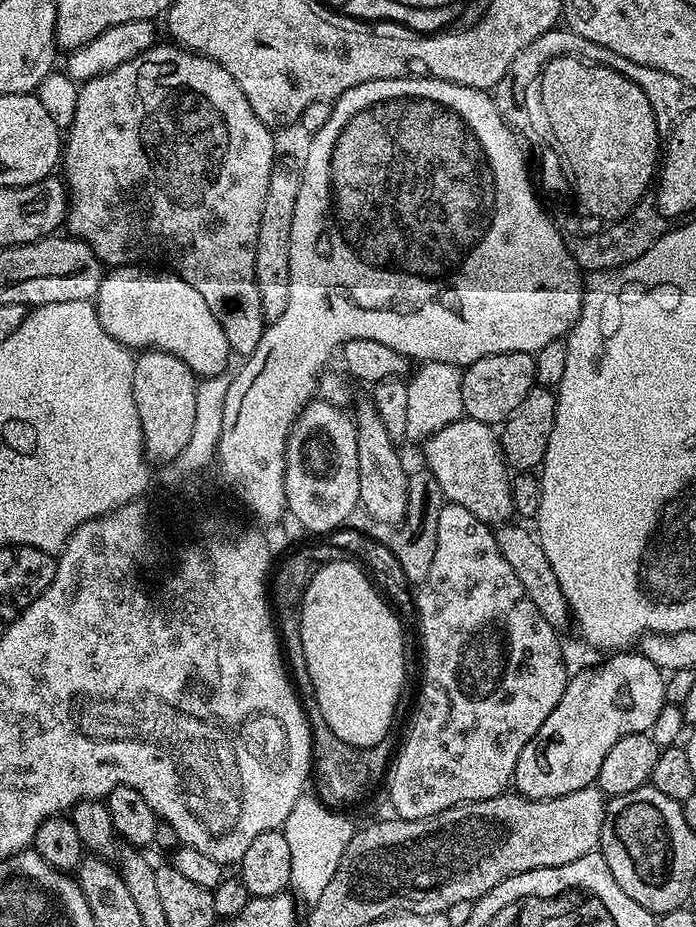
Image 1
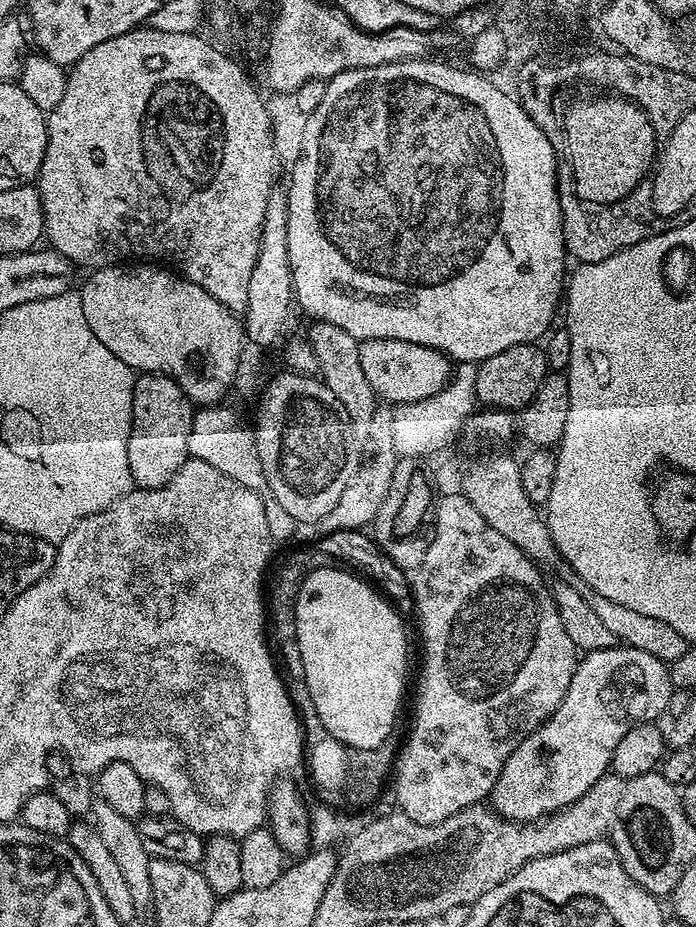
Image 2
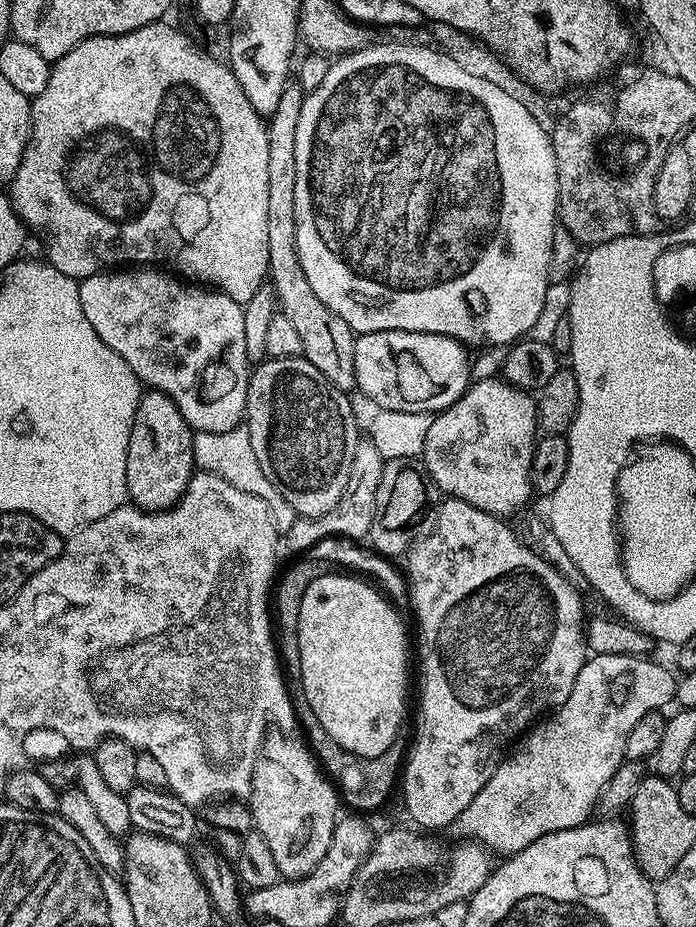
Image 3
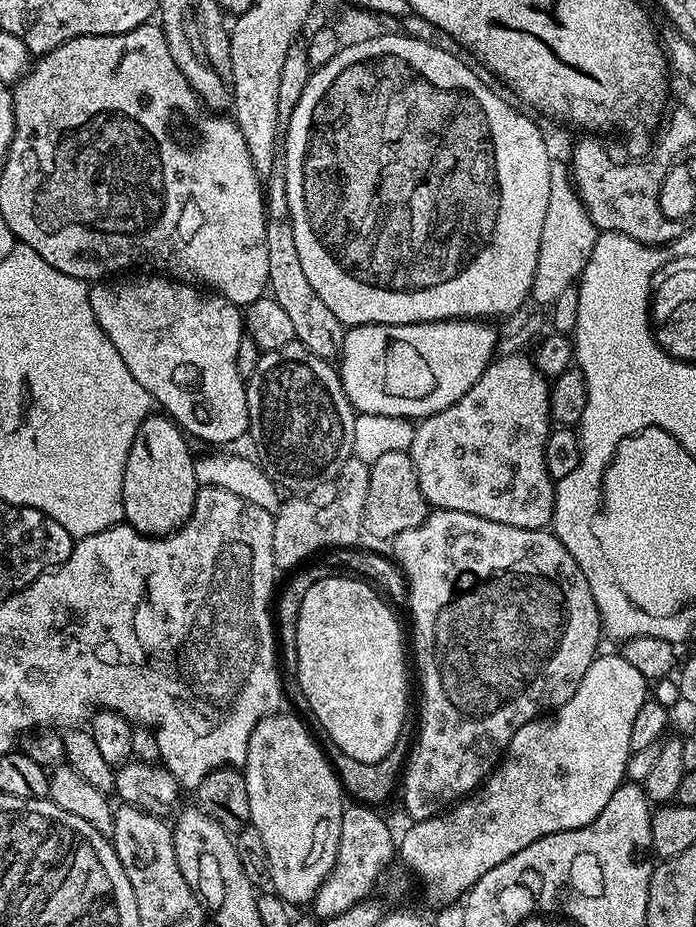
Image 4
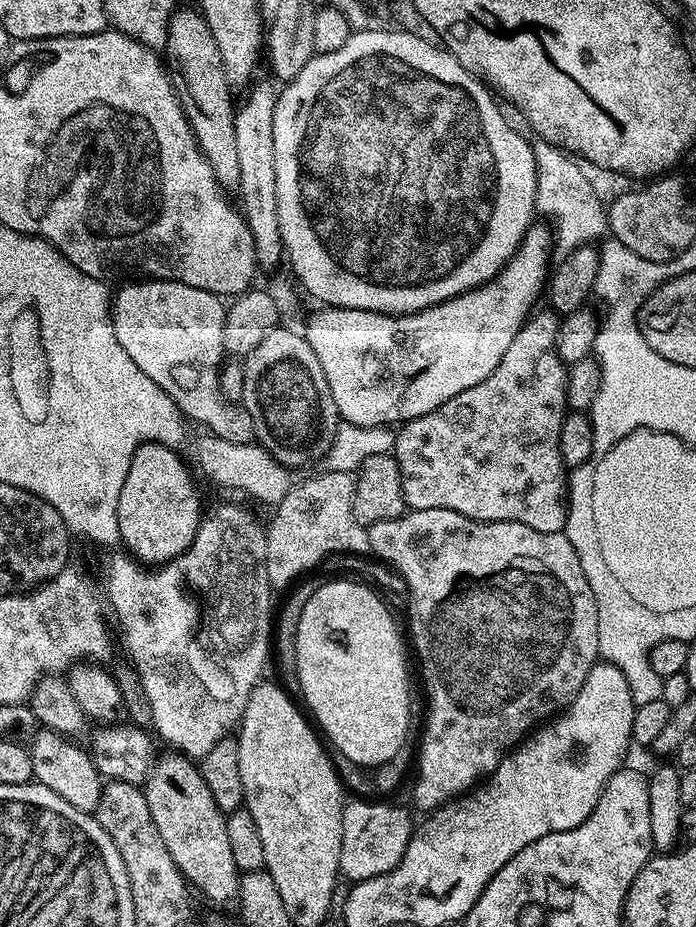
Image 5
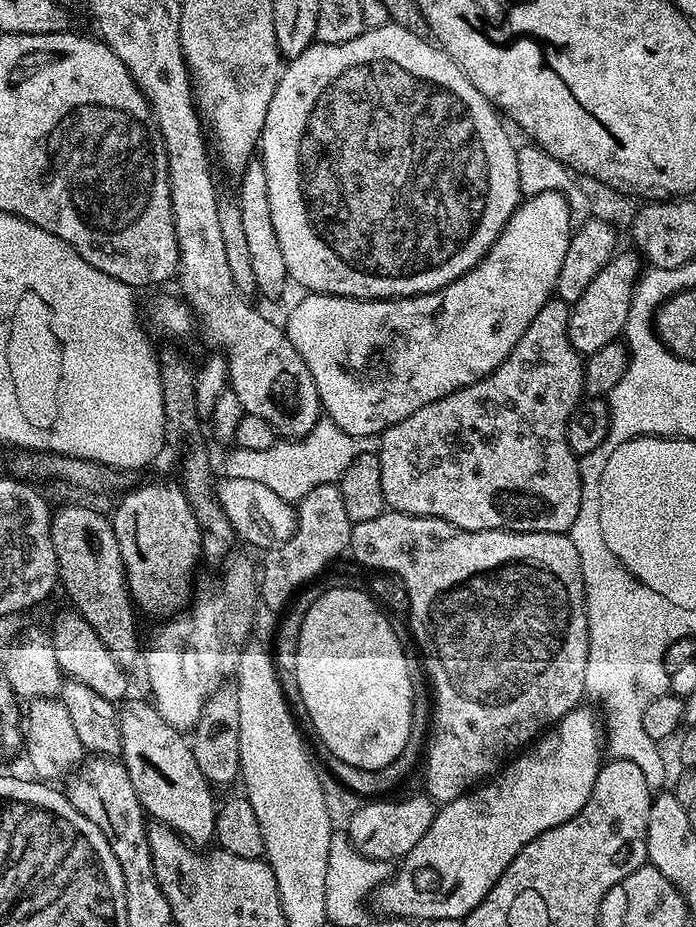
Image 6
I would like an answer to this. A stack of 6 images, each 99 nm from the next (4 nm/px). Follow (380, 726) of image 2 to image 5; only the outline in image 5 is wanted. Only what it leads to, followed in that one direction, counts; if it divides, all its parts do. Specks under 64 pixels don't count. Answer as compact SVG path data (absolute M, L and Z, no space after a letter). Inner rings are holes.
M352 578L347 579L348 580L328 580L325 582L325 584L321 583L319 586L317 586L314 590L314 594L310 594L310 602L306 602L306 606L302 610L302 618L298 618L298 630L296 631L296 673L298 674L298 678L300 679L299 695L301 697L304 696L305 705L303 704L303 707L307 709L307 711L310 713L311 719L314 721L315 727L319 729L319 731L322 733L323 739L327 741L329 745L331 745L330 743L333 744L331 747L335 749L335 751L341 752L343 756L345 756L346 758L350 758L350 762L354 762L355 764L361 766L375 766L377 764L385 764L387 760L389 760L390 758L394 758L394 754L398 753L399 748L404 745L407 738L407 730L409 728L408 715L410 714L410 702L408 701L410 684L408 684L408 660L406 657L404 657L404 644L406 648L406 640L405 637L404 640L402 637L400 637L400 632L398 629L396 629L396 620L394 617L392 617L391 610L388 609L391 607L389 607L387 603L385 603L379 591L373 590L371 587L369 587L369 585L363 582L357 582L355 579Z

